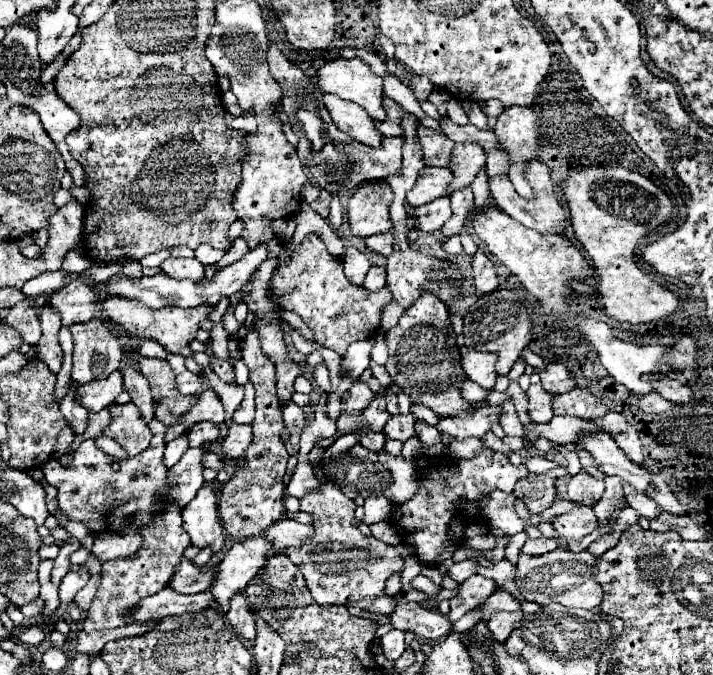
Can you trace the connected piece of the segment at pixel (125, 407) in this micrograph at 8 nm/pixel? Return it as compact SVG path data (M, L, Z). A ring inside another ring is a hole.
M114 402L108 408L112 412L112 420L104 430L104 436L110 436L112 440L116 440L128 452L128 456L136 456L144 452L150 446L152 432L144 422L136 404Z

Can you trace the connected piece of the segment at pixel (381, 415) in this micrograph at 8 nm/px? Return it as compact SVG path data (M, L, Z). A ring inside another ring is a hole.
M375 400L372 401L371 405L361 415L362 420L368 422L371 430L374 432L381 432L389 417L388 411L378 409Z

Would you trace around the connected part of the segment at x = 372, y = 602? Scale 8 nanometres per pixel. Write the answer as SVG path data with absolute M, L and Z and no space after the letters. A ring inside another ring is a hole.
M322 484L322 488L306 496L300 502L300 510L310 512L314 516L312 526L316 528L316 536L302 548L288 548L288 558L300 568L306 578L308 590L312 598L322 604L344 604L358 606L376 614L390 614L390 602L376 602L384 596L386 580L392 574L400 574L408 558L416 558L416 546L400 542L398 546L384 544L372 536L364 536L358 526L354 526L354 502L346 498L334 484Z

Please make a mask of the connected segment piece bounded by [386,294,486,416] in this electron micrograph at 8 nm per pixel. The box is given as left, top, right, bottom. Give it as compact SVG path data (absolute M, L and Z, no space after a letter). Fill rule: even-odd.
M432 294L420 296L420 300L416 300L416 304L412 304L400 316L398 324L386 332L386 340L388 340L388 348L390 348L386 370L392 376L392 380L400 386L400 390L410 396L412 404L426 406L440 416L452 416L458 412L474 412L474 410L486 406L486 402L474 402L472 404L462 396L462 384L468 378L462 372L462 356L460 356L460 348L456 344L456 334L454 334L452 324L450 324L448 308L436 296L432 296Z

